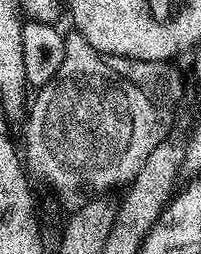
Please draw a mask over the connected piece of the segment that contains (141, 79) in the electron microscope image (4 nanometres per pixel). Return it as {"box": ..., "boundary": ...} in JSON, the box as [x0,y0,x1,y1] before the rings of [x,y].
{"box":[23,33,185,212],"boundary":[[[66,33],[63,64],[59,72],[55,72],[55,80],[36,91],[37,99],[34,102],[32,99],[24,119],[23,161],[28,173],[38,183],[46,182],[69,212],[87,200],[108,195],[108,190],[120,191],[128,187],[139,168],[143,168],[147,156],[151,156],[151,152],[172,135],[169,133],[173,130],[173,117],[185,94],[181,74],[173,66],[176,65],[172,61],[144,62],[104,54],[91,48],[82,34]]]}

